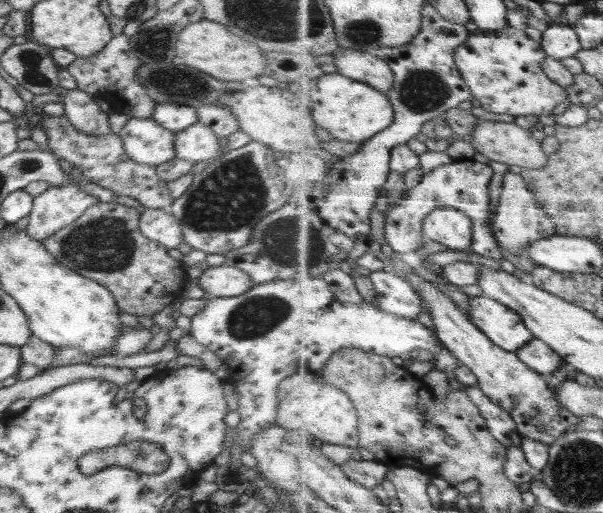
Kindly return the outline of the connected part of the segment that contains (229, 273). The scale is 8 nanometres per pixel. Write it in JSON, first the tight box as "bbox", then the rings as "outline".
{"bbox":[197,264,255,297],"outline":[[[226,264],[208,267],[197,280],[214,297],[240,296],[255,285],[248,273]]]}

